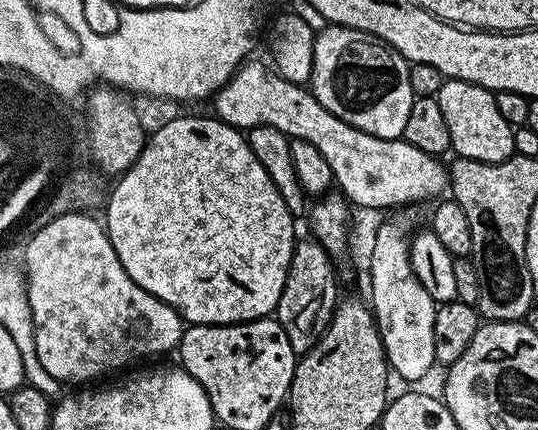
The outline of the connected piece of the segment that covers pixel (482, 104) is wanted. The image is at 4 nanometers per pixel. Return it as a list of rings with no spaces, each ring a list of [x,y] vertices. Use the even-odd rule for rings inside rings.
[[[446,78],[435,98],[439,101],[439,109],[443,109],[443,118],[447,120],[447,129],[451,132],[451,151],[454,156],[498,163],[514,154],[515,129],[503,121],[503,113],[499,113],[499,105],[495,105],[495,94],[488,87],[470,83],[468,79]]]

